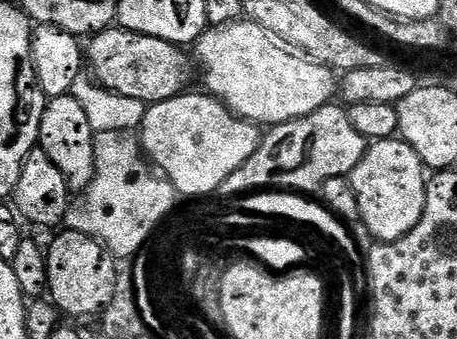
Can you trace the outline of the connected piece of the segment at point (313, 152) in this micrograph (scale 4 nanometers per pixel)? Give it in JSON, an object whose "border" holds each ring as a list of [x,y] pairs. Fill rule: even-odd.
{"border":[[[330,101],[315,109],[315,113],[307,113],[307,117],[270,126],[262,134],[259,149],[255,149],[255,153],[251,153],[251,157],[247,157],[247,161],[223,181],[220,194],[244,197],[247,187],[260,186],[261,183],[274,183],[276,187],[300,186],[312,192],[317,185],[352,175],[355,165],[363,161],[367,141],[363,133],[351,125],[348,110],[335,104]]]}

